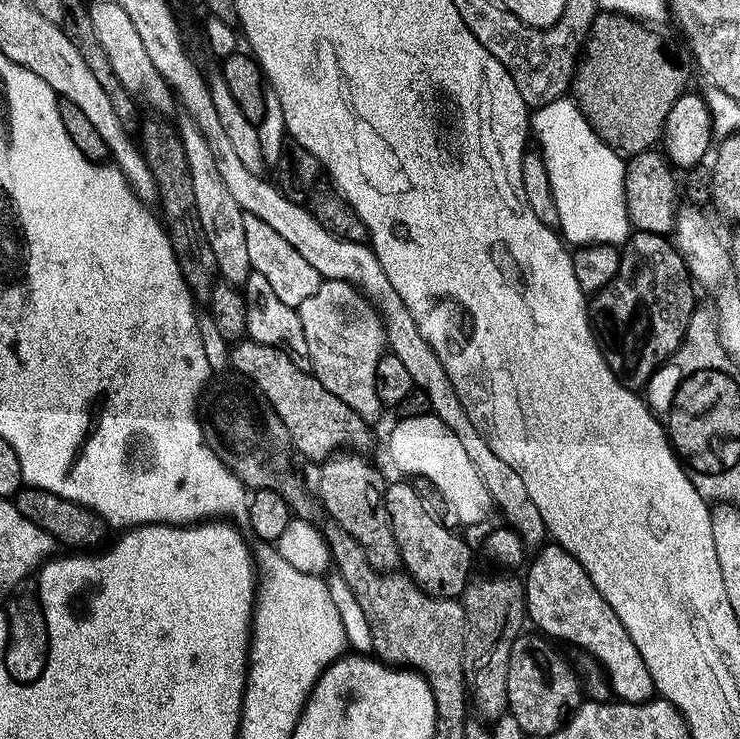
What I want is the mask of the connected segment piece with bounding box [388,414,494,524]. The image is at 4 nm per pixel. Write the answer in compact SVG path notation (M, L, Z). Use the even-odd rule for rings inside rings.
M408 416L392 428L388 436L388 456L394 467L408 478L421 476L440 491L448 508L464 524L480 524L492 512L494 505L483 478L455 437L454 431L437 416ZM405 472L405 473L404 473Z

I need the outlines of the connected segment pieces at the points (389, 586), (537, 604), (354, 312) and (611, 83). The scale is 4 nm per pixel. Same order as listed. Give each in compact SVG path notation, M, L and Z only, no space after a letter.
M288 476L284 485L279 485L281 492L292 507L293 517L309 520L319 527L328 548L332 551L334 572L344 579L346 587L352 591L364 620L368 623L368 632L372 635L371 651L389 666L403 666L415 670L432 687L432 697L436 703L436 714L441 721L465 719L466 685L464 682L464 606L459 599L443 600L437 596L427 596L411 576L403 571L379 572L370 566L364 556L362 546L346 534L326 515L319 499L312 496L295 480Z
M545 543L536 553L532 565L531 560L527 565L528 577L522 580L527 619L531 623L533 620L545 637L565 636L570 643L585 648L594 659L604 663L602 668L608 683L621 701L643 704L653 691L652 675L644 665L642 654L638 654L638 646L634 646L626 626L622 626L614 614L610 602L602 598L588 577L588 571L559 544Z
M324 280L298 309L302 334L306 334L308 362L313 376L369 422L382 412L374 386L376 367L386 352L384 322L375 306L353 284Z
M597 12L586 33L582 55L576 65L576 75L572 78L571 99L576 101L588 125L622 158L649 151L655 145L652 143L655 140L657 143L663 137L664 119L666 114L670 114L670 106L674 106L674 102L678 102L678 98L689 87L687 66L672 57L663 38L652 28L655 27L633 20L623 12Z

